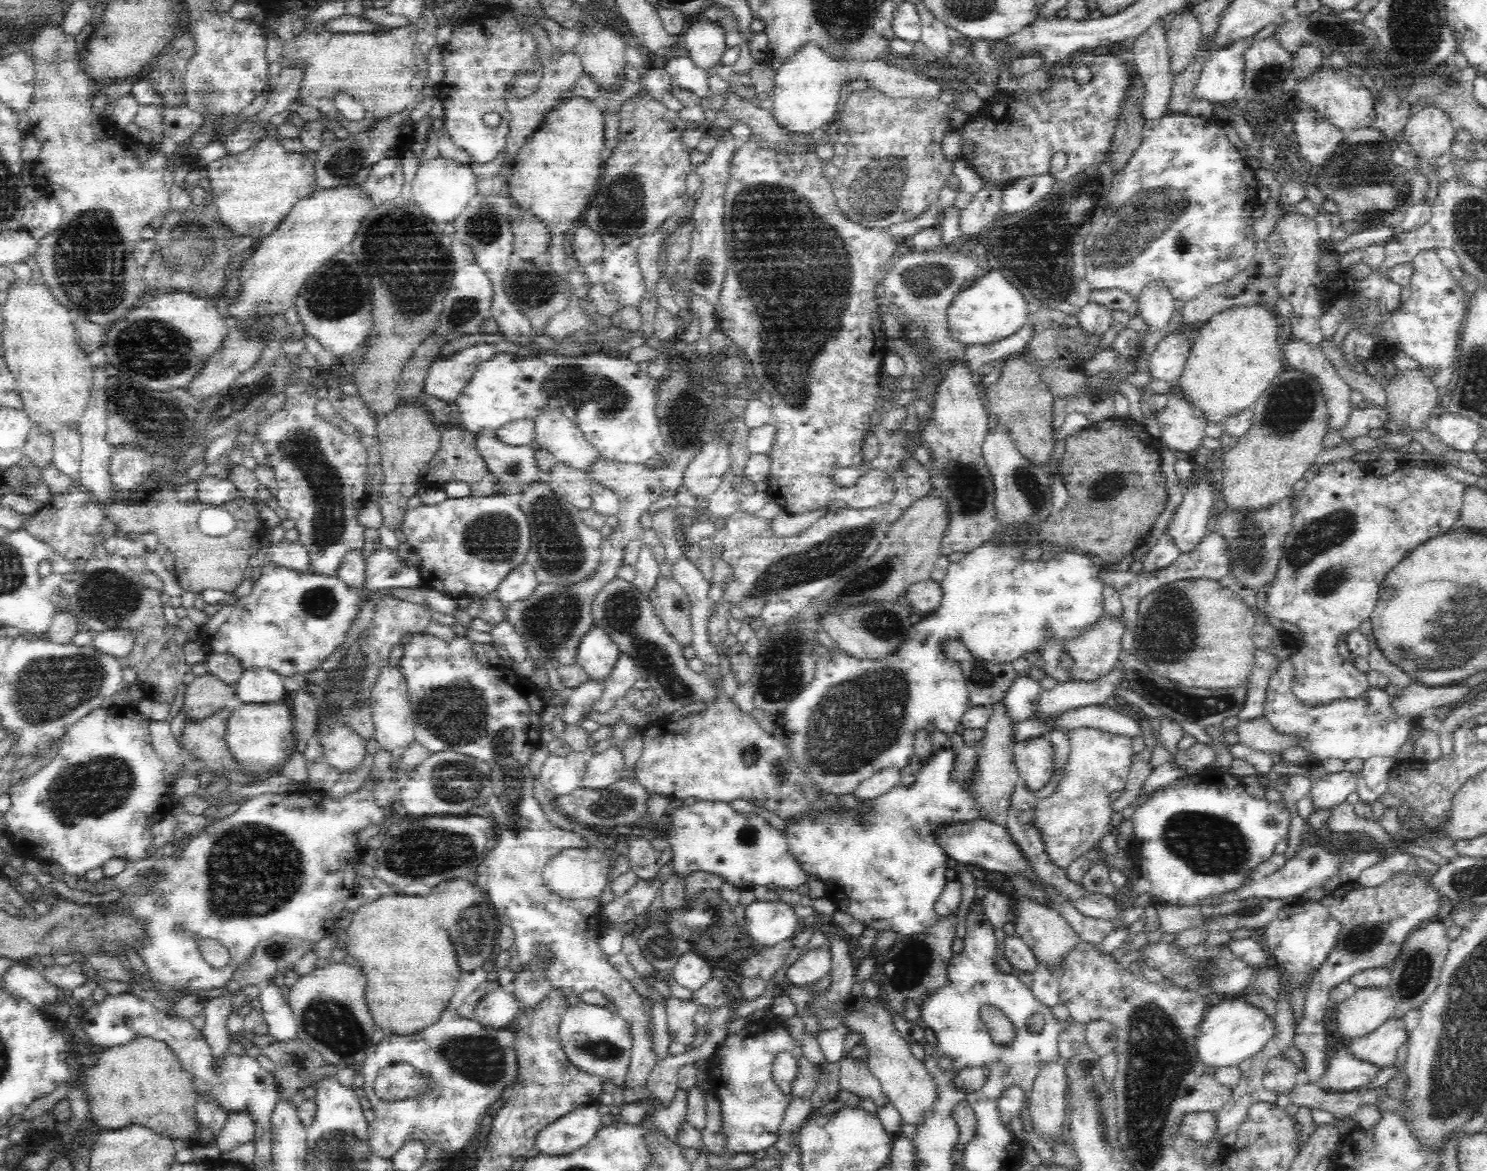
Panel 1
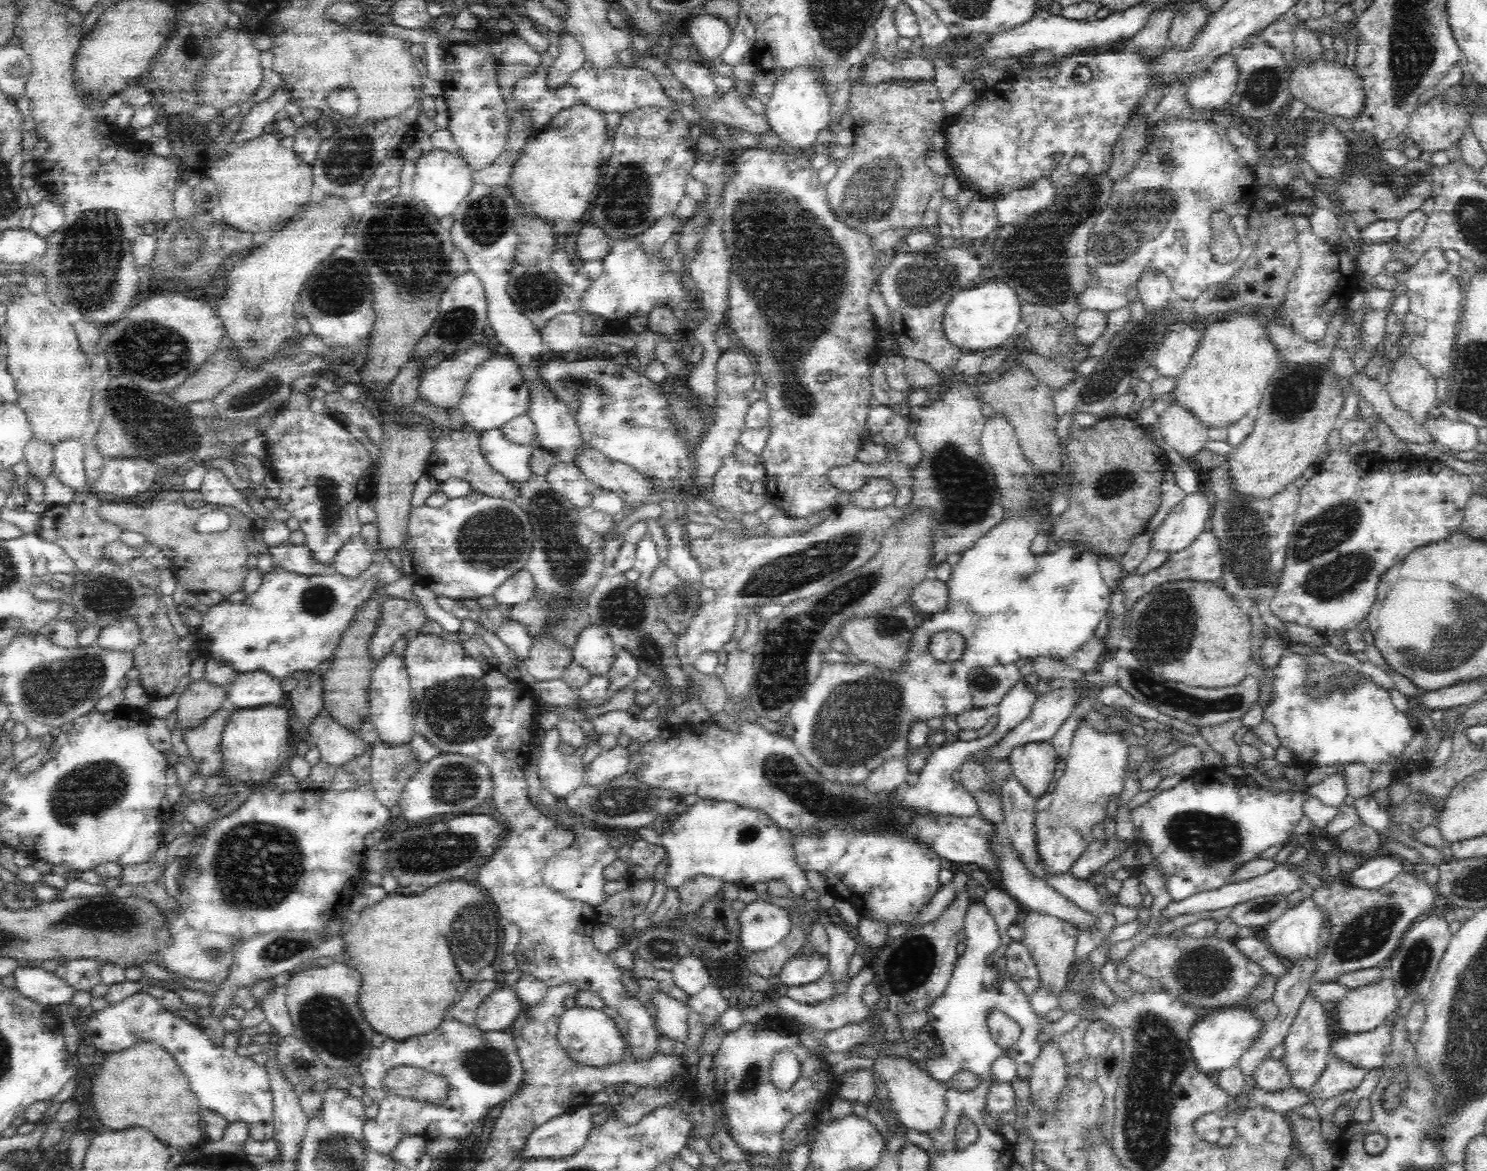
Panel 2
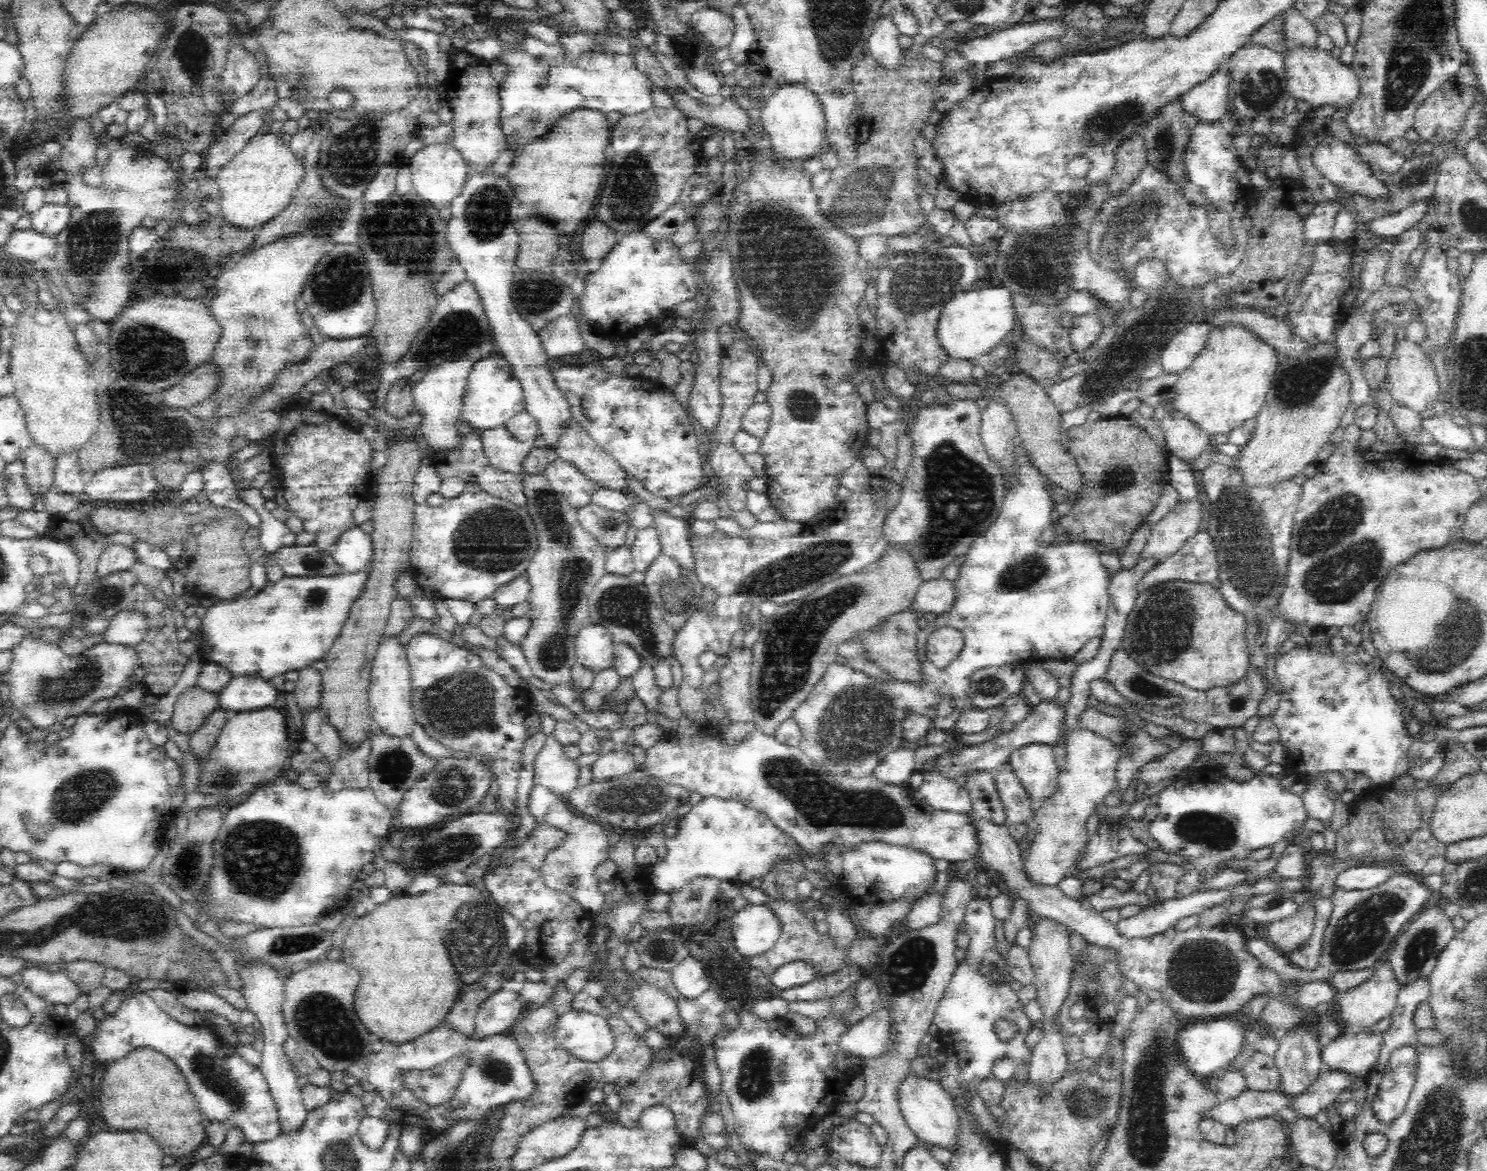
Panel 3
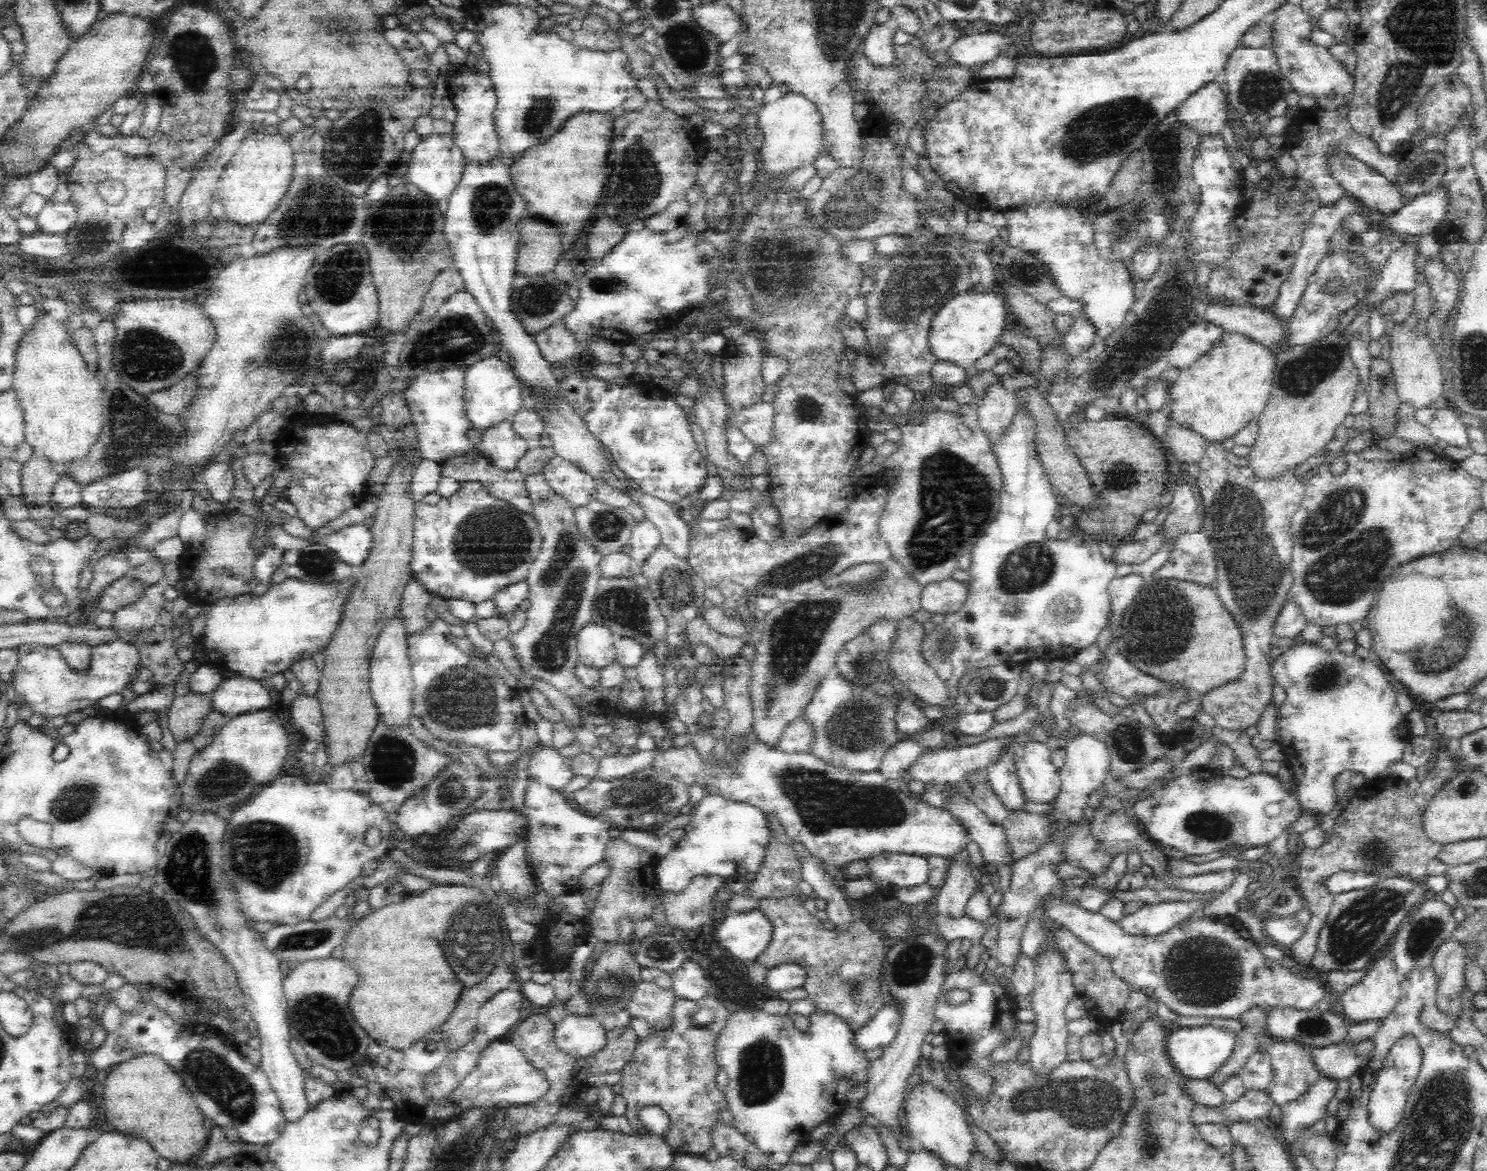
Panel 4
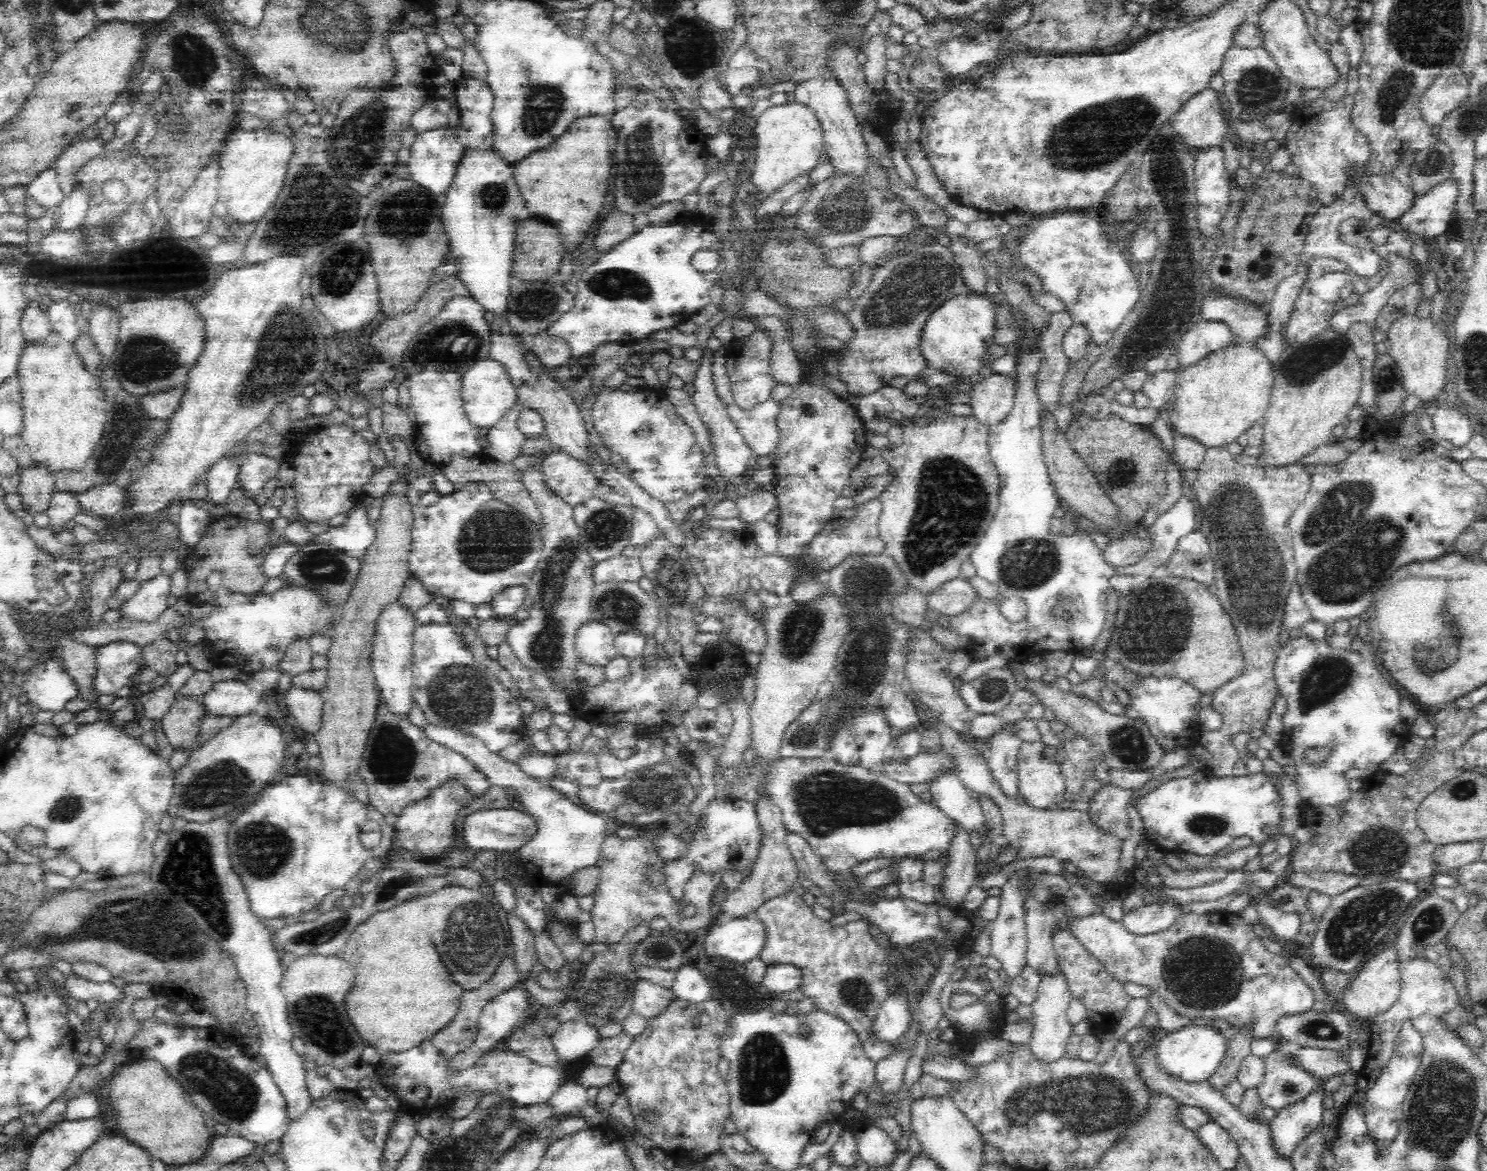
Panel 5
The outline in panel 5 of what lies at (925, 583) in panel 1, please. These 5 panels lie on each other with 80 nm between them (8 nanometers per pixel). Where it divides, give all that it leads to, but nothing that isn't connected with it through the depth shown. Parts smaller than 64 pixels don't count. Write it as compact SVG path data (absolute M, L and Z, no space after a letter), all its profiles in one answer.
M961 575L944 582L938 590L932 592L930 598L926 597L927 607L949 618L968 610L978 596L974 585Z

